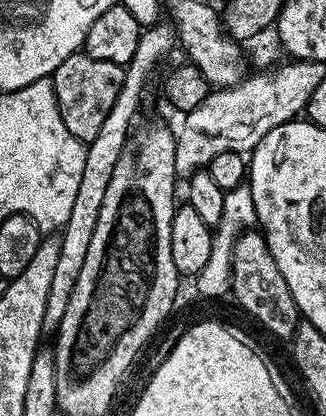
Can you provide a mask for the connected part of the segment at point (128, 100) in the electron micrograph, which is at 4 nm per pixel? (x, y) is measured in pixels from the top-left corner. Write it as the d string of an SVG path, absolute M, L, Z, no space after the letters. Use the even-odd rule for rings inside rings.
M158 22L144 29L139 38L139 46L135 46L135 58L125 68L125 80L119 90L119 98L115 98L115 106L111 106L111 114L103 121L99 134L88 141L83 158L83 179L79 181L79 191L75 193L75 203L71 206L65 227L60 229L61 245L59 259L55 266L55 274L51 281L51 291L47 293L47 307L43 310L42 333L56 333L63 322L63 314L67 314L67 305L71 302L71 293L79 283L79 273L83 270L83 262L87 258L87 250L91 247L91 237L95 235L95 224L103 207L107 186L111 183L119 156L123 154L125 143L129 140L133 124L133 115L141 104L141 91L149 80L149 75L157 63L178 43L177 30L172 23Z

